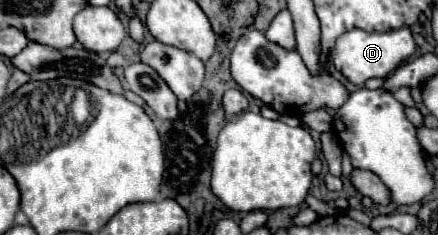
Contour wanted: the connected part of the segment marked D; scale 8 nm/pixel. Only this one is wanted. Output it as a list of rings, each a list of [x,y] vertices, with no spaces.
[[[399,28],[391,32],[365,32],[351,30],[337,38],[335,48],[331,50],[333,66],[355,86],[363,86],[369,78],[387,78],[403,60],[415,52],[415,42],[409,28]]]

